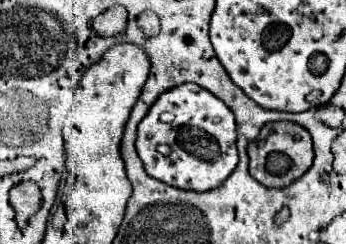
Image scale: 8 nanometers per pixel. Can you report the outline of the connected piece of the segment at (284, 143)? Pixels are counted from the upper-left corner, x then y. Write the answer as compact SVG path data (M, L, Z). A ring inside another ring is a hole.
M269 122L261 128L259 136L247 146L247 154L249 154L249 174L261 182L267 188L285 188L289 184L293 184L297 178L301 178L313 164L313 144L311 144L311 136L309 132L295 124L295 122ZM269 152L285 152L287 156L293 158L293 166L291 166L291 176L271 176L265 170L265 158Z

